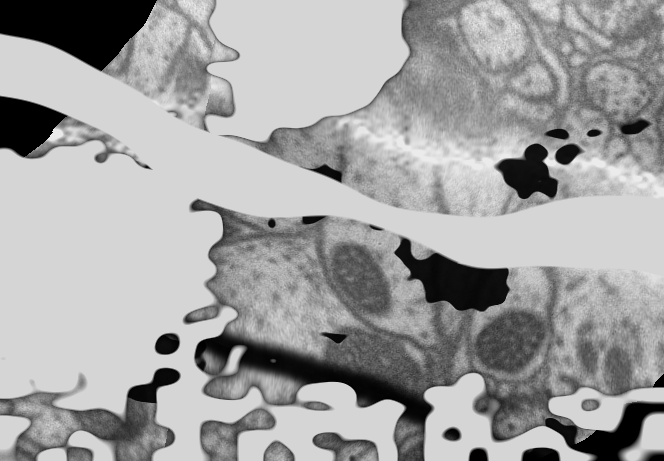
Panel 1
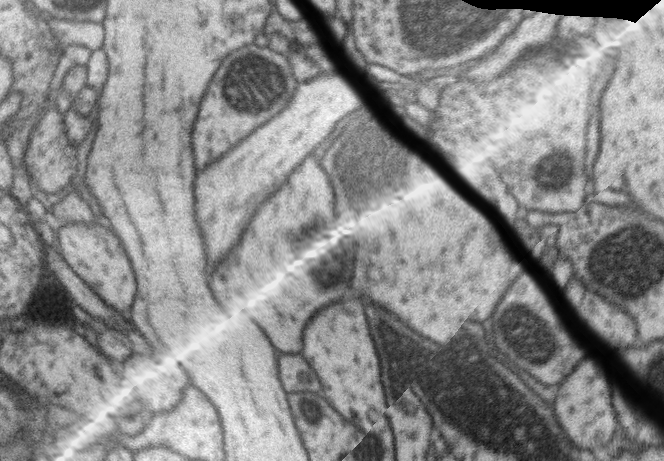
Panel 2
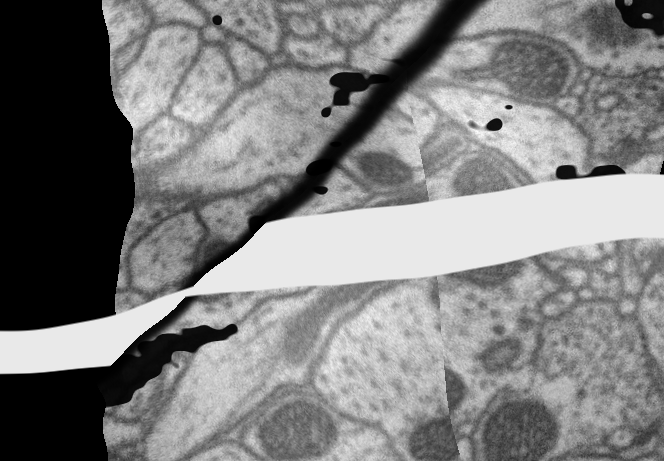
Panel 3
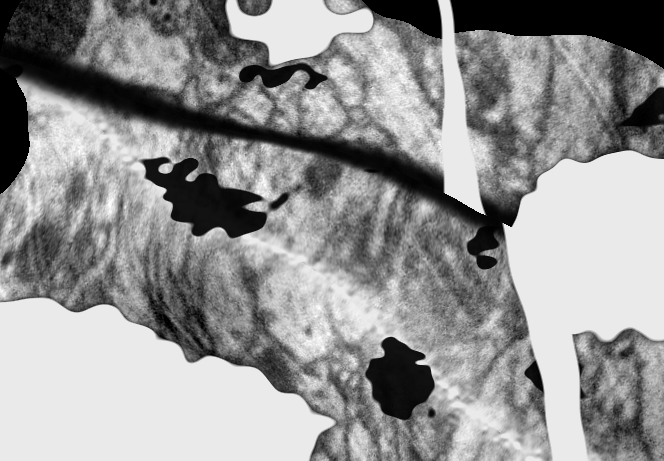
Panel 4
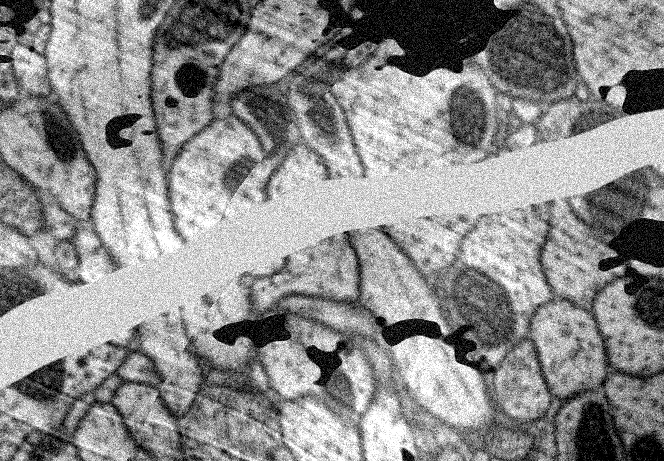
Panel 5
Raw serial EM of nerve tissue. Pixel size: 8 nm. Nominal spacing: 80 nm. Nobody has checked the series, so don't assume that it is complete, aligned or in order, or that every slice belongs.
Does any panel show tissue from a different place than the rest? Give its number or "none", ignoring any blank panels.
4

